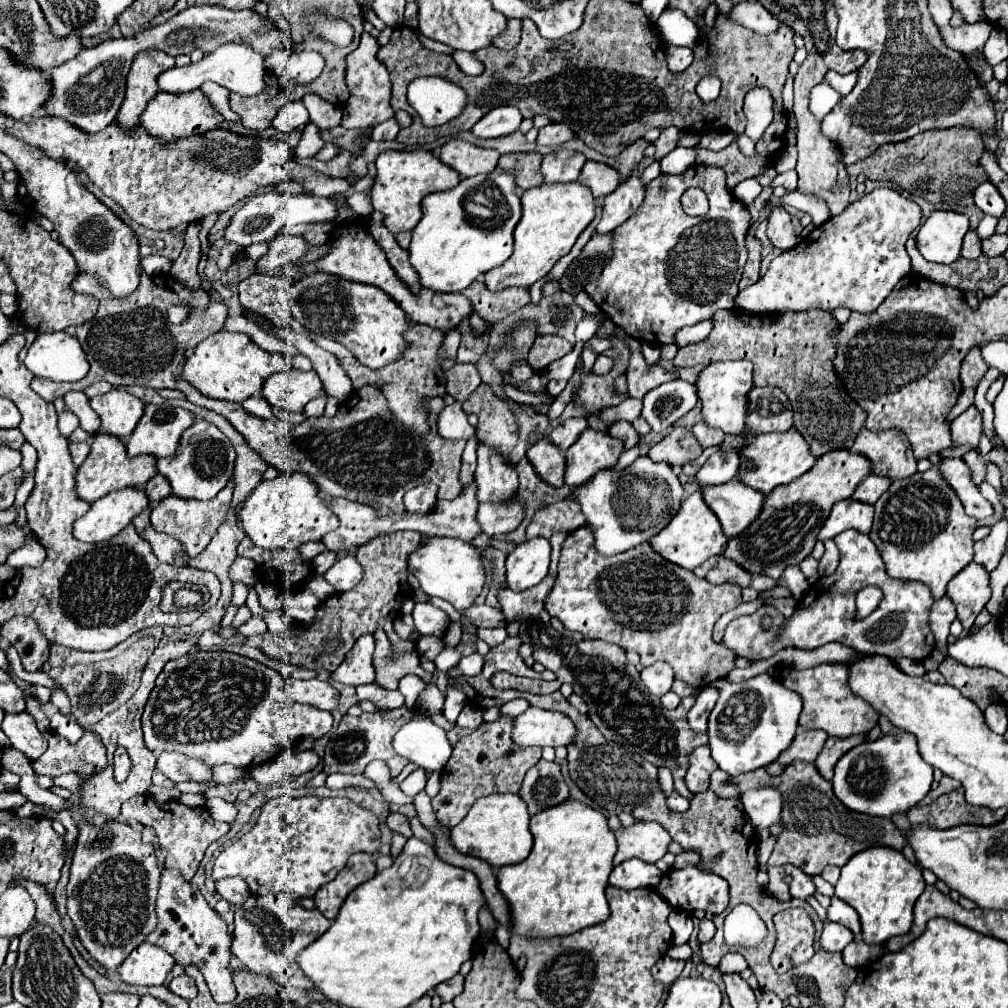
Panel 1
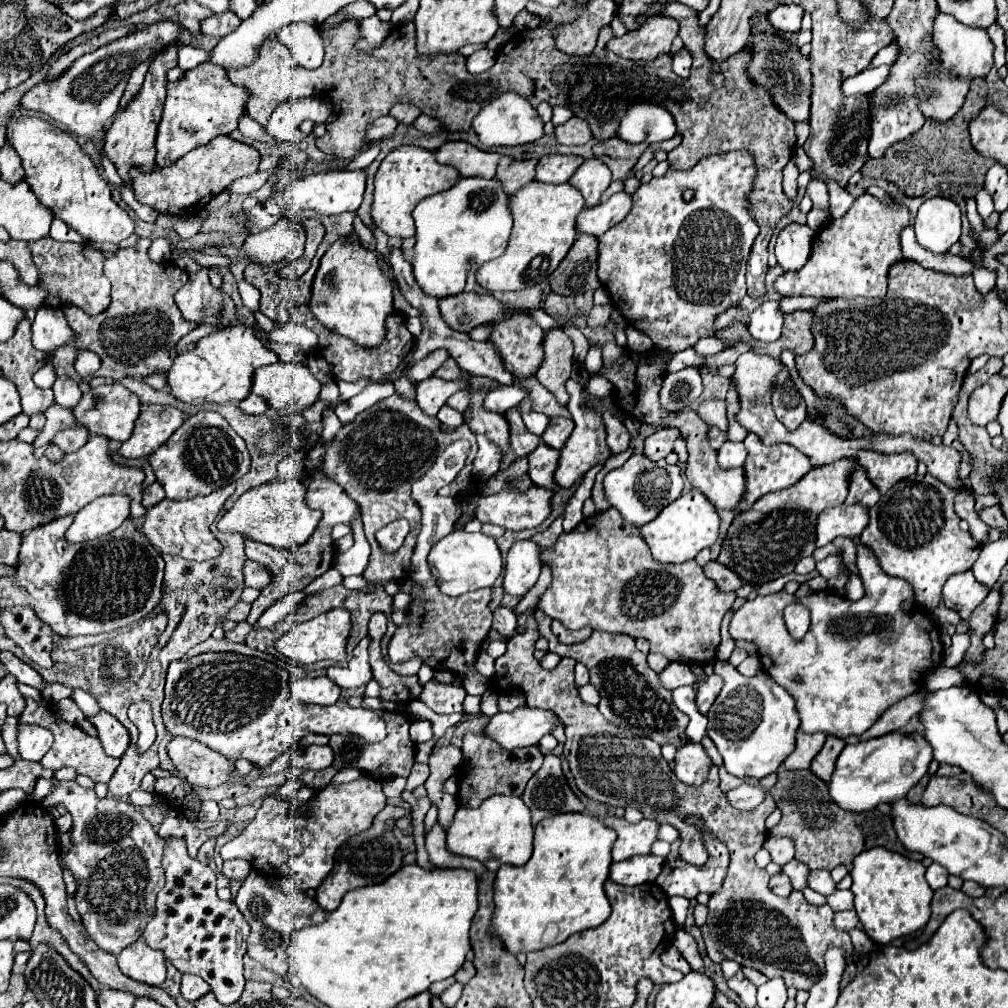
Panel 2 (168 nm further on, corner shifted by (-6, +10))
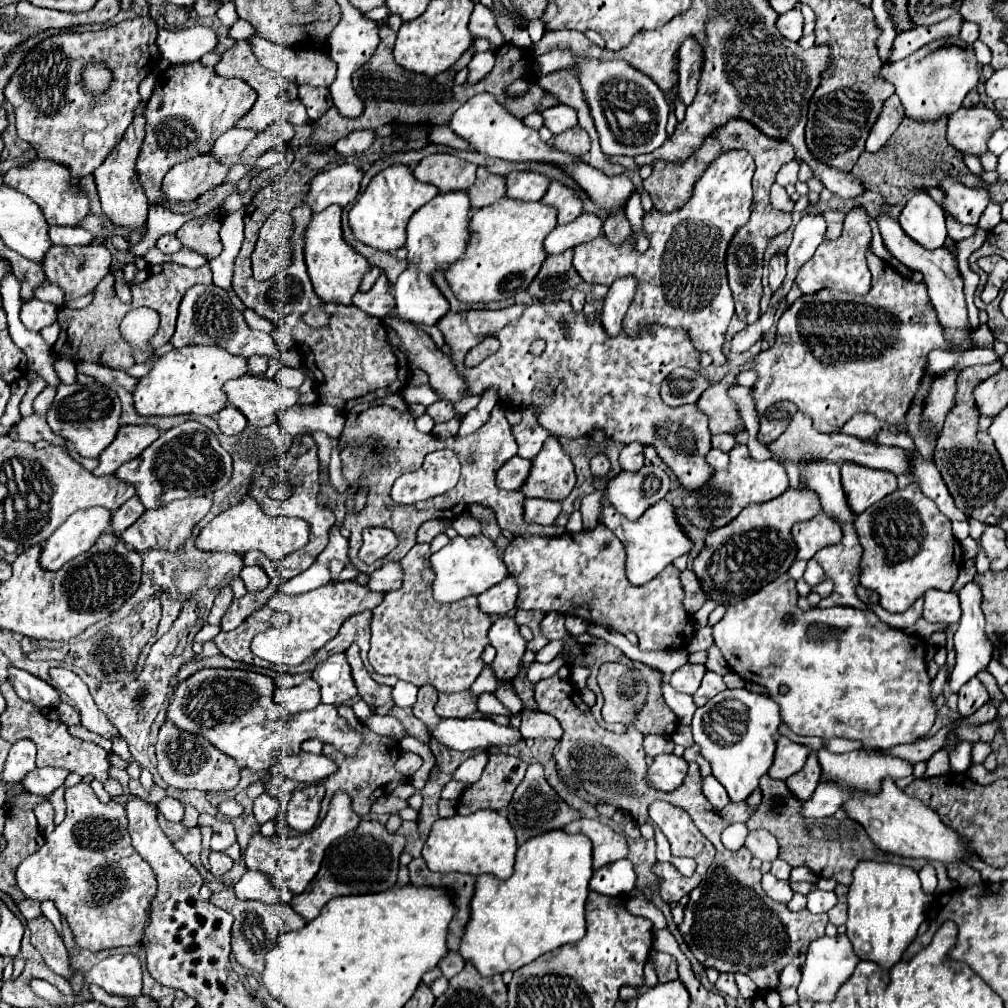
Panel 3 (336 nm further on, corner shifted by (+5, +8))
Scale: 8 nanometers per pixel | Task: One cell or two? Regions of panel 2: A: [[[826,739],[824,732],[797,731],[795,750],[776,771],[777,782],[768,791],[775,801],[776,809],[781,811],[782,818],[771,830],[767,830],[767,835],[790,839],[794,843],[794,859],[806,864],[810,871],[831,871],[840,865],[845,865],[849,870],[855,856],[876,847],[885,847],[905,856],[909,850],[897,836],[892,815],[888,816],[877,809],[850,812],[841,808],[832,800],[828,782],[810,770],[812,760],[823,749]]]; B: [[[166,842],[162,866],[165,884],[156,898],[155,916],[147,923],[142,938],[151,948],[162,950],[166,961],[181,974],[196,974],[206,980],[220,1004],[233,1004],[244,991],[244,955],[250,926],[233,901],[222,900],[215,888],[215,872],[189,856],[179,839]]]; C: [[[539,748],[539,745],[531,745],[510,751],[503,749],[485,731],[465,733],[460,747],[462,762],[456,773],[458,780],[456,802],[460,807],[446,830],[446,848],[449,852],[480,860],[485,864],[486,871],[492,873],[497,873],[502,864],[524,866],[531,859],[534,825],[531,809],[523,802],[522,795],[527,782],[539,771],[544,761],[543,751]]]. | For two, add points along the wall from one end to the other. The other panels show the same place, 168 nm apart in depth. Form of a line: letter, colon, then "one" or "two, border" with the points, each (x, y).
A: two, border (782, 767), (786, 769), (809, 768)
B: one
C: two, border (521, 797), (514, 794), (494, 793), (476, 807), (460, 807)

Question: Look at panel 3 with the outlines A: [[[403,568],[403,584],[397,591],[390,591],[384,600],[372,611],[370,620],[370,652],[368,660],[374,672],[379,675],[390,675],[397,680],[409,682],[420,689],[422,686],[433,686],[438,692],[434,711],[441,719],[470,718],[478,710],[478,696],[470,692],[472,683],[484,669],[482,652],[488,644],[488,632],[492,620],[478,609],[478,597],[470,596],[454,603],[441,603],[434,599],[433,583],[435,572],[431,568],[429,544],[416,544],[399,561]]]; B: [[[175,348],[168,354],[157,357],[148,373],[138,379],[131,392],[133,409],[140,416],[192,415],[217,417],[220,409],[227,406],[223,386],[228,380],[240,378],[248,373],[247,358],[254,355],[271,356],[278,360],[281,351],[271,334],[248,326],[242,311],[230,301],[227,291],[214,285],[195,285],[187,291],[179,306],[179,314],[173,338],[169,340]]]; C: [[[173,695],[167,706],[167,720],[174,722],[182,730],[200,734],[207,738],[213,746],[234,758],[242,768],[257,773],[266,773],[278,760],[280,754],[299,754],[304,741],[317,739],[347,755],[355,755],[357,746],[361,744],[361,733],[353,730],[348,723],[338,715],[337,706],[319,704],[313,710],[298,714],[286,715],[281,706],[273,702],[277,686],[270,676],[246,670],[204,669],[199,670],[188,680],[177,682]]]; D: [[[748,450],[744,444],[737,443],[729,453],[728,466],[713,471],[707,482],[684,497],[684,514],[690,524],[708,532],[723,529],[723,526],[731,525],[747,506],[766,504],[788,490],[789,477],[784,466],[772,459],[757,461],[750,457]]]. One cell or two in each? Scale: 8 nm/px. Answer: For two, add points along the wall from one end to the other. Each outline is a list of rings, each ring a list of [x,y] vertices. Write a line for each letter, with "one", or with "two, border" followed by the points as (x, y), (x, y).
A: two, border (469, 689), (440, 691), (438, 693)
B: two, border (175, 349), (190, 344), (215, 345), (246, 359)
C: one
D: one

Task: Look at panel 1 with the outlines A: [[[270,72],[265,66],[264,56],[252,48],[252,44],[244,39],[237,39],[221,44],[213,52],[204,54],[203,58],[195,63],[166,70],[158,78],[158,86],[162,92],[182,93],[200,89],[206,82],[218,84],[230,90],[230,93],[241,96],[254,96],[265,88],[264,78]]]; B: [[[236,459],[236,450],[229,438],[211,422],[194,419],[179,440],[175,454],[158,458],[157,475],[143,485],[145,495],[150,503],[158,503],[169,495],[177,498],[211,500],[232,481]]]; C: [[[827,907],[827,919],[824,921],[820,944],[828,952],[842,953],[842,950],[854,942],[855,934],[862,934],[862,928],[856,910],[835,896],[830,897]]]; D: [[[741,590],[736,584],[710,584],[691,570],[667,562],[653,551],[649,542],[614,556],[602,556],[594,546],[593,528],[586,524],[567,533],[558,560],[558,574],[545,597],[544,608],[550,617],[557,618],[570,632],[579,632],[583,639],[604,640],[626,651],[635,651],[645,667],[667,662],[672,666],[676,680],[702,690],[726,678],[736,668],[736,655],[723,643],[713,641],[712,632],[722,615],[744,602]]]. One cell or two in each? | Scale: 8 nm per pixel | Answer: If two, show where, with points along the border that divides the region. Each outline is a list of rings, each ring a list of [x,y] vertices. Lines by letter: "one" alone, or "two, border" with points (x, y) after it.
A: one
B: two, border (157, 473), (168, 483), (170, 494)
C: two, border (828, 921), (832, 920), (841, 923), (854, 934)
D: one

